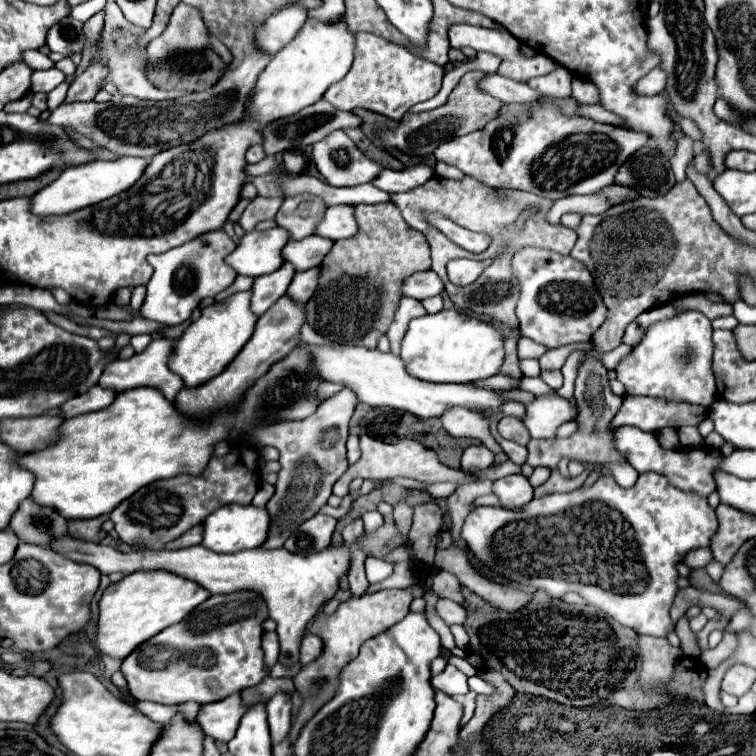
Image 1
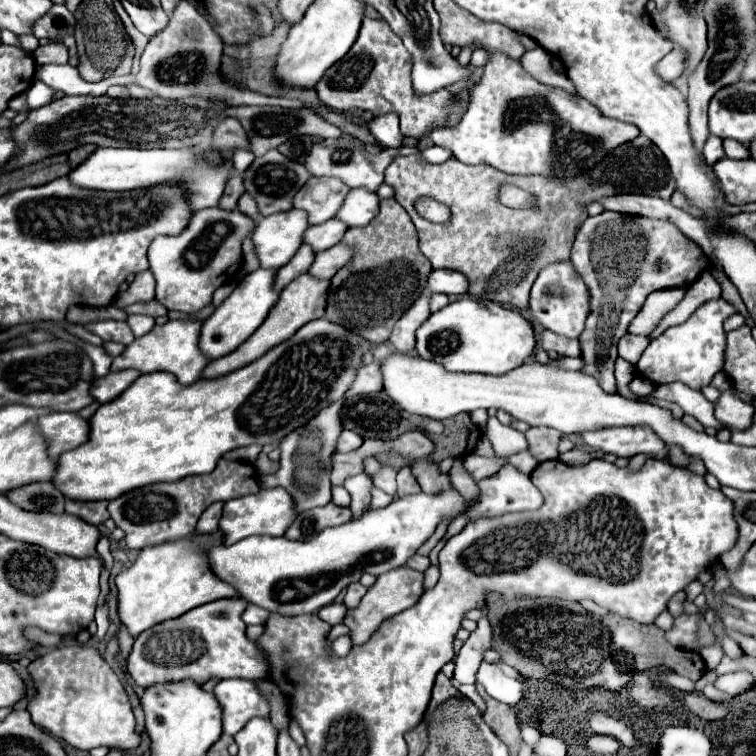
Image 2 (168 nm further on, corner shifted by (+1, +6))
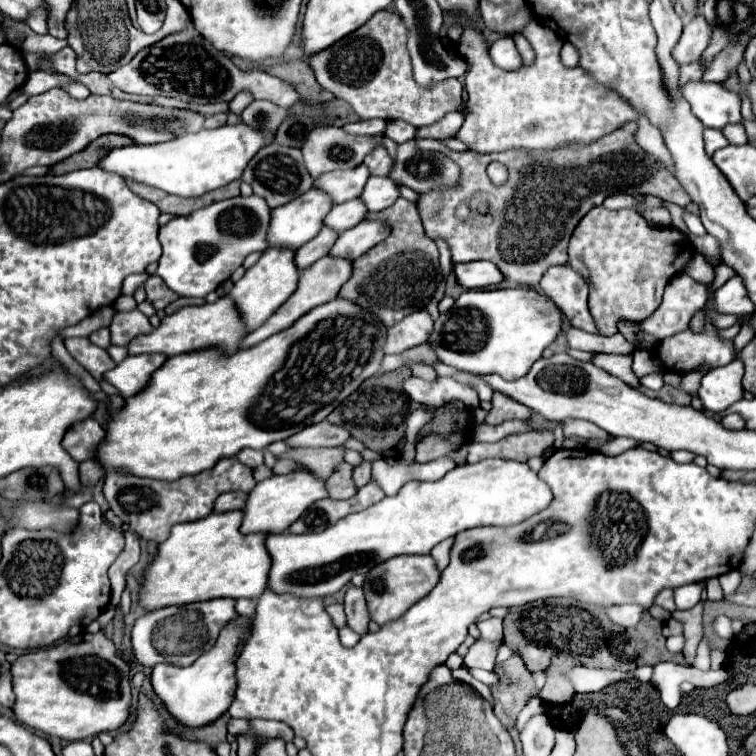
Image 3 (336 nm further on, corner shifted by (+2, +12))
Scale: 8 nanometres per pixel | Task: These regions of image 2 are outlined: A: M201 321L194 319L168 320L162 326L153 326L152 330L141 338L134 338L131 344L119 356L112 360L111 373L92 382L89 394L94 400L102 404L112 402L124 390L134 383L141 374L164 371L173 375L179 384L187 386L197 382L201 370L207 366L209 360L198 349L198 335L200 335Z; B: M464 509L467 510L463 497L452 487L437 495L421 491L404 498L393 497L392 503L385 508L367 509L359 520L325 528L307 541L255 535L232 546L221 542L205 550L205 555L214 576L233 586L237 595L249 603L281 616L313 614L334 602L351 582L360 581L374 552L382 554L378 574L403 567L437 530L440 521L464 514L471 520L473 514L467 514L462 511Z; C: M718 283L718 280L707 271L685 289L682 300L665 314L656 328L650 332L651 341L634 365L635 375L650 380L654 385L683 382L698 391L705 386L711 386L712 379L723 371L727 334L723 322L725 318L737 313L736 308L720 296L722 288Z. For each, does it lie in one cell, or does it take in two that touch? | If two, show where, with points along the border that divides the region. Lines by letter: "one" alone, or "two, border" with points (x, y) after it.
A: two, border (111, 373), (130, 368), (135, 369), (140, 374)
B: one
C: two, border (720, 297), (709, 299), (702, 303), (684, 321), (671, 325), (651, 339)

